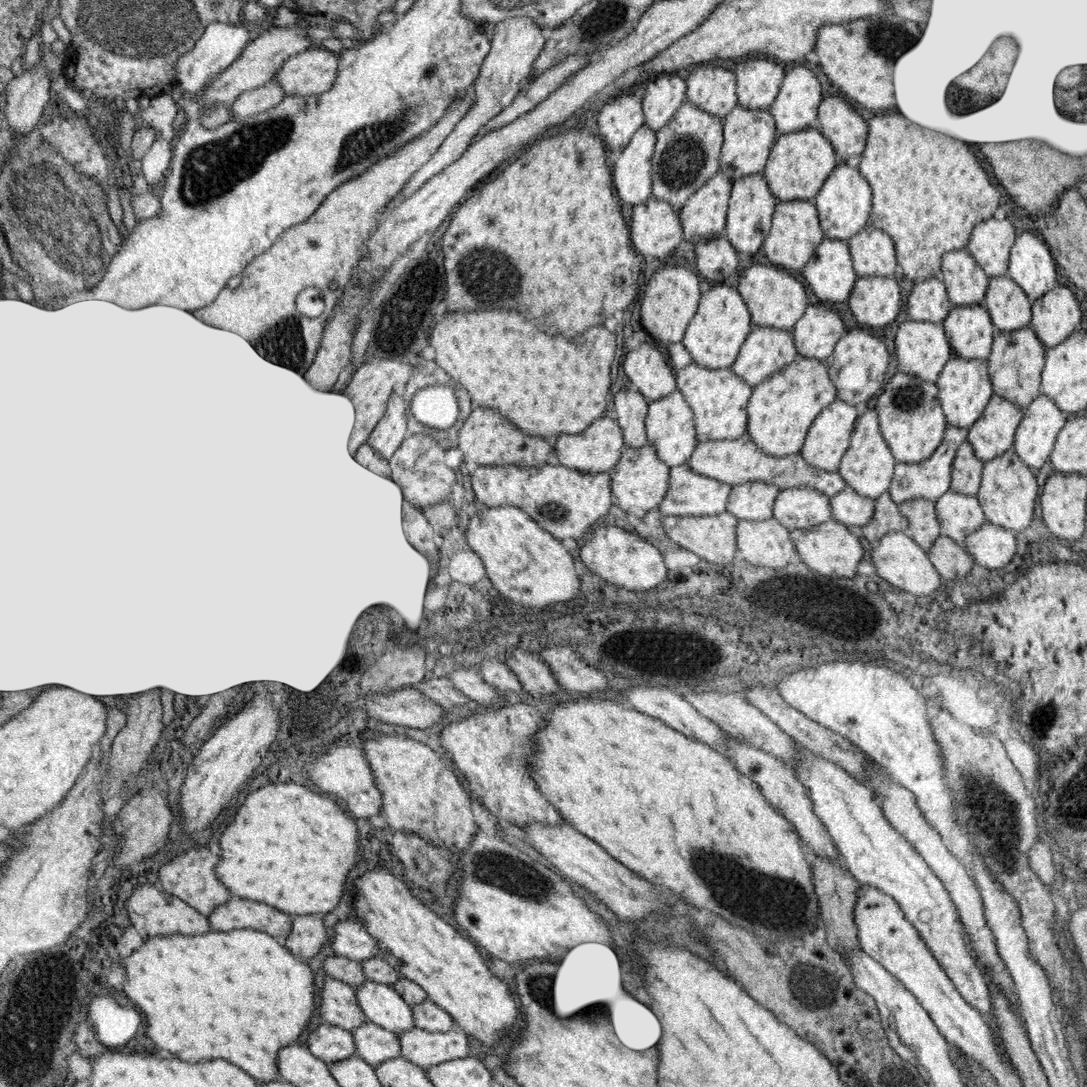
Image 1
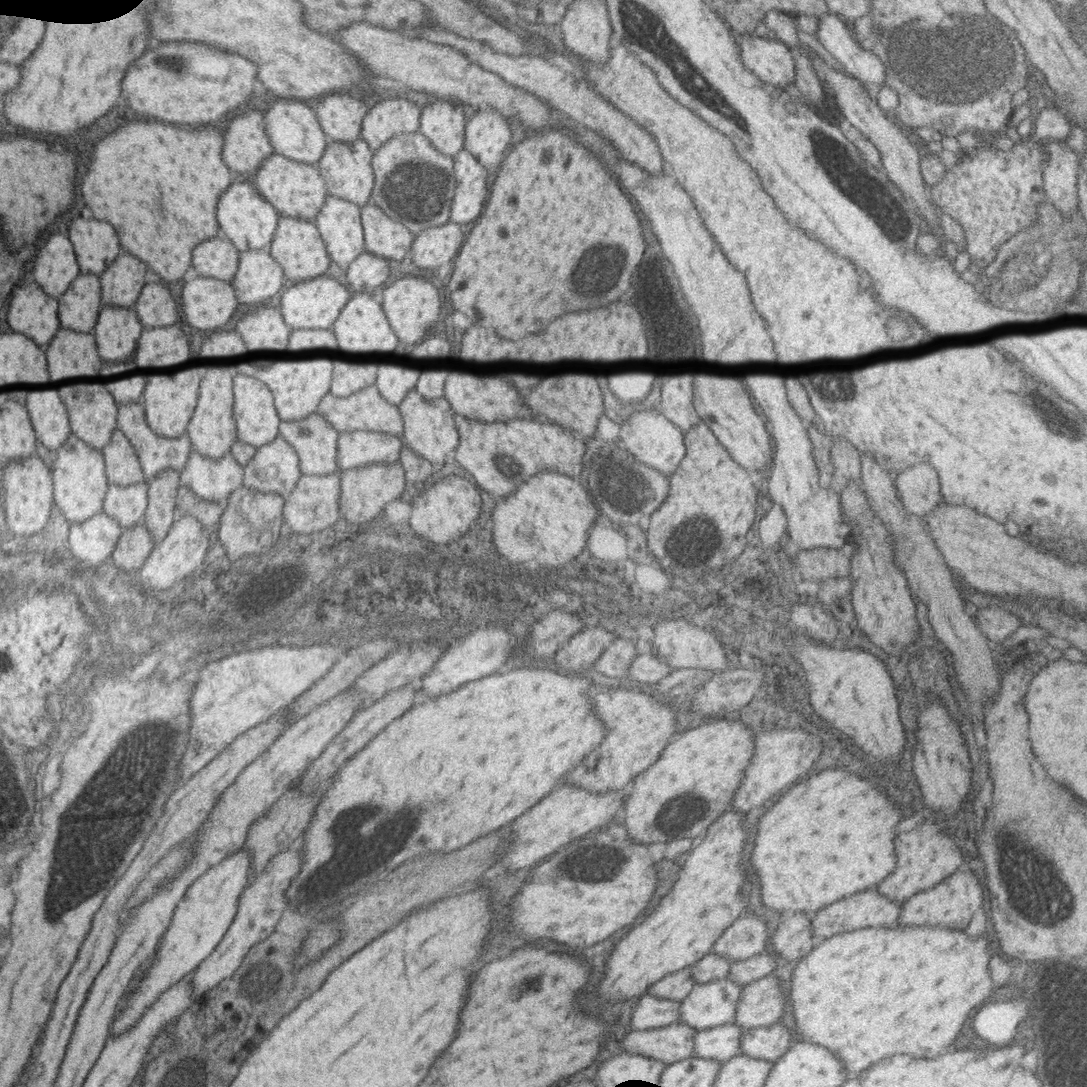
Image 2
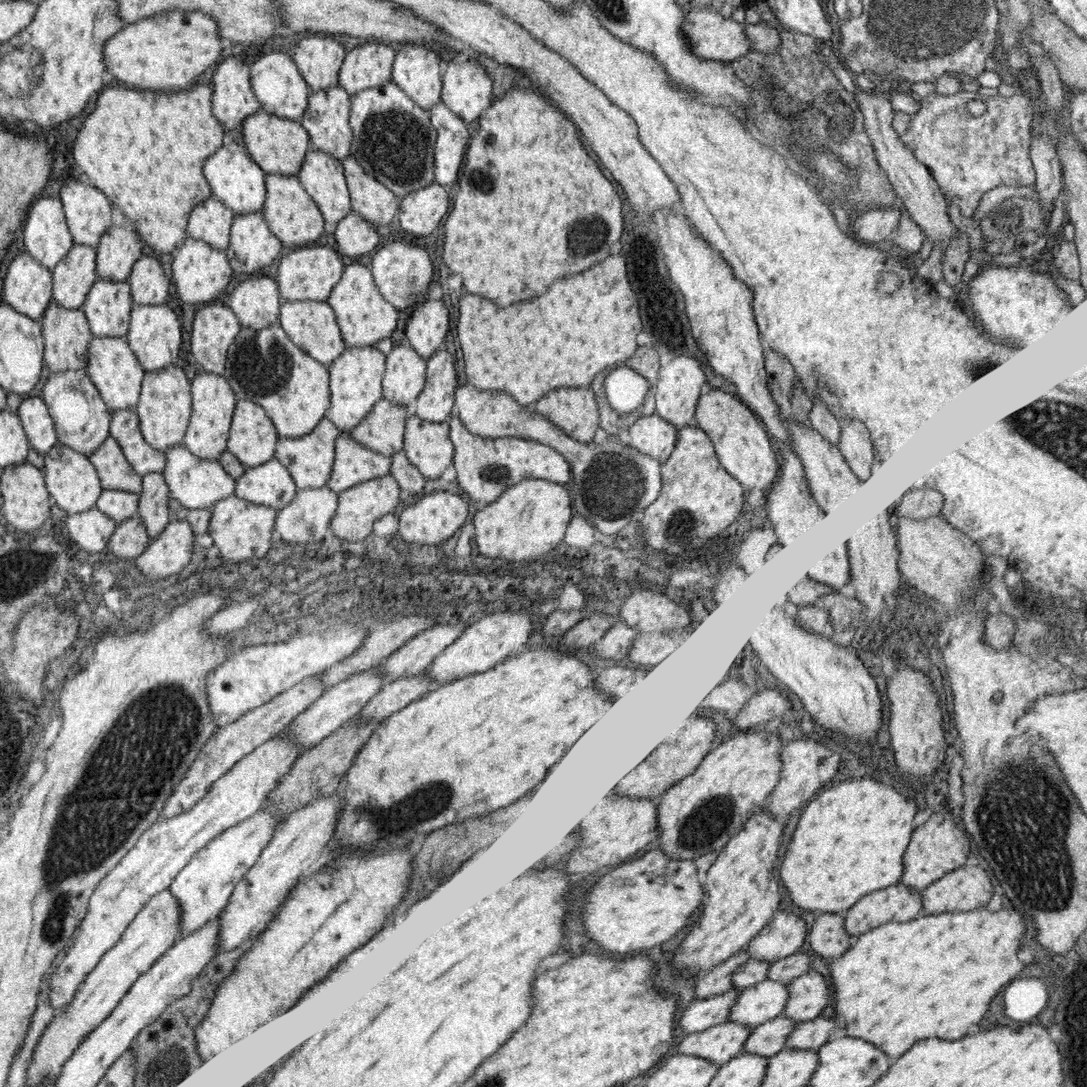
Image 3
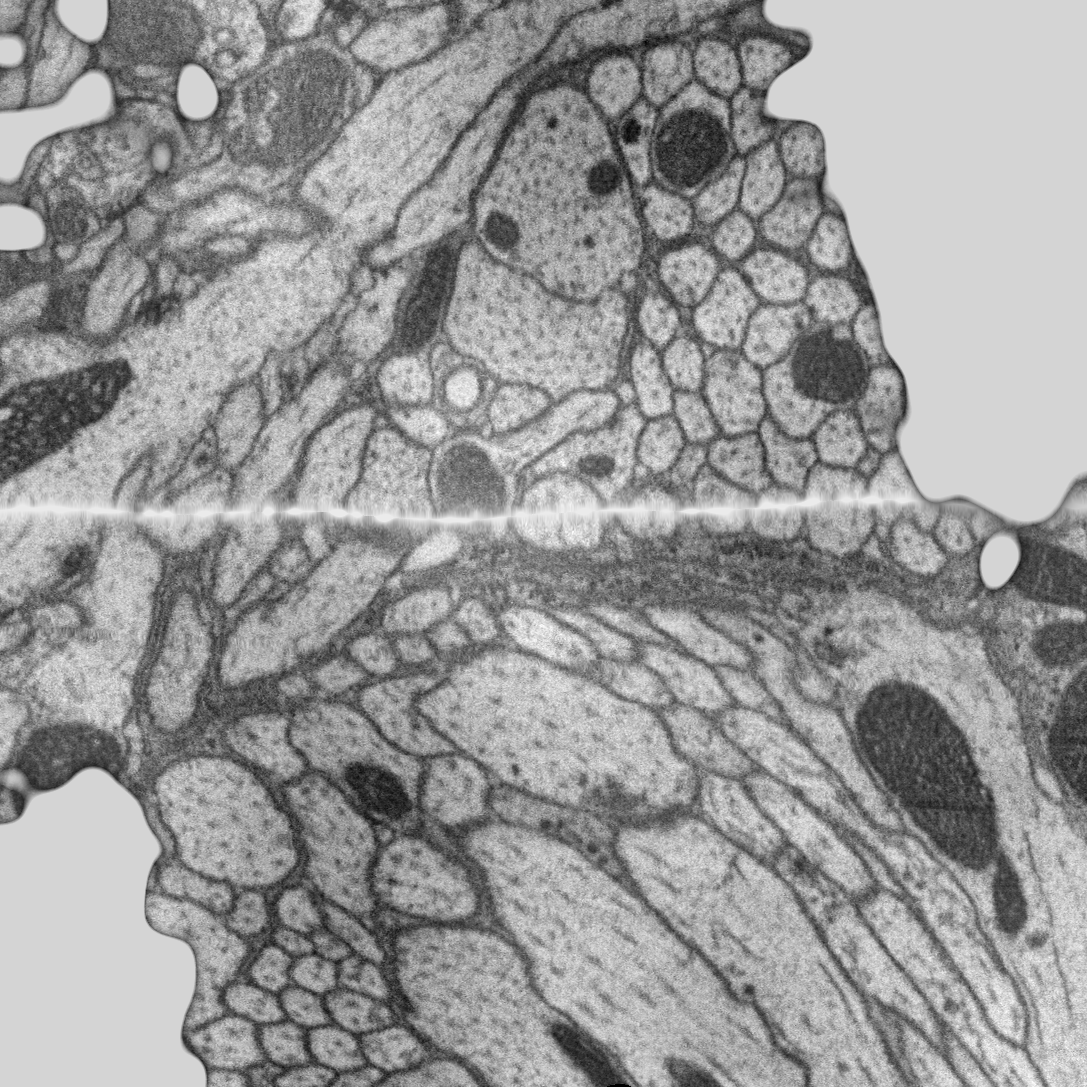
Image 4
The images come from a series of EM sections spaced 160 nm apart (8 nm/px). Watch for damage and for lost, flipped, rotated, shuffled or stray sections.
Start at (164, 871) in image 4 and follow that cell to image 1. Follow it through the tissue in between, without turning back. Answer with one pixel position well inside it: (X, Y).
(240, 914)

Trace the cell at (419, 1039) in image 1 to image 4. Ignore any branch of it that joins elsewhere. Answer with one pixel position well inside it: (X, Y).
(358, 1014)

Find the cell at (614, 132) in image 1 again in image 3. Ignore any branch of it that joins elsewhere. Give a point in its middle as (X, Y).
(466, 89)

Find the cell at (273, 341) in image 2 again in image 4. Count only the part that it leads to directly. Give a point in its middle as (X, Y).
(832, 300)

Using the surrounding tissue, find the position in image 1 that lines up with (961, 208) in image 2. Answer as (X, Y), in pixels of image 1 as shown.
(126, 166)

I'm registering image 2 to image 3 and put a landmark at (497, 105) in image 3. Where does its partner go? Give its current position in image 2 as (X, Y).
(522, 133)

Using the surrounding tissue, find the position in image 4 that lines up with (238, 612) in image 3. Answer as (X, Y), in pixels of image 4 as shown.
(834, 618)

